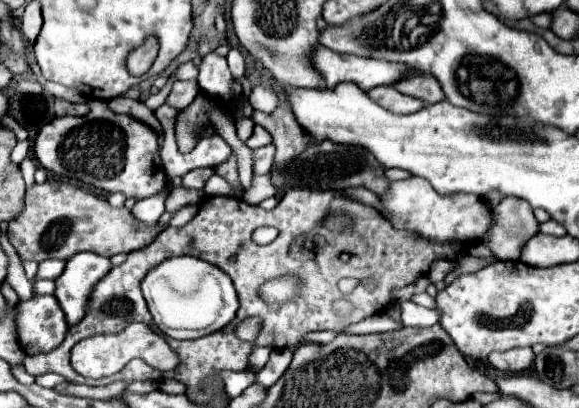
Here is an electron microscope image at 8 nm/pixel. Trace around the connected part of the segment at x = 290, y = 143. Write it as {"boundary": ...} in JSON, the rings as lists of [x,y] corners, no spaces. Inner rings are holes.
{"boundary":[[[286,105],[278,107],[272,115],[254,113],[254,123],[260,123],[264,129],[270,131],[272,143],[276,147],[276,165],[284,167],[290,159],[300,155],[306,145],[310,143],[308,135],[302,131],[302,127],[294,121],[294,115],[288,111]]]}

